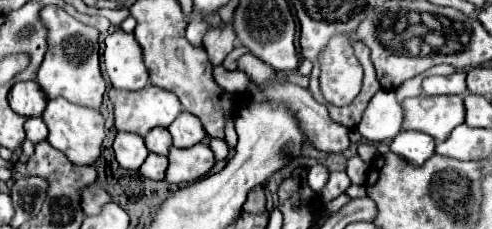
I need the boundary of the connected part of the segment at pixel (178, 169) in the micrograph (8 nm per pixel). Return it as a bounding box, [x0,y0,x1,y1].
[165,142,213,184]

